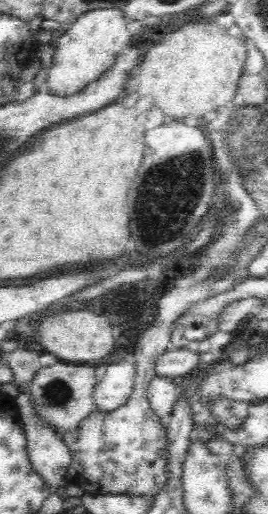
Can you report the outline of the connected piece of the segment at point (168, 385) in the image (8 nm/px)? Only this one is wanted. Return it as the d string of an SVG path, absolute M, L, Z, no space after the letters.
M155 377L150 381L146 396L152 414L161 426L166 426L171 421L178 393L177 381L163 377Z

